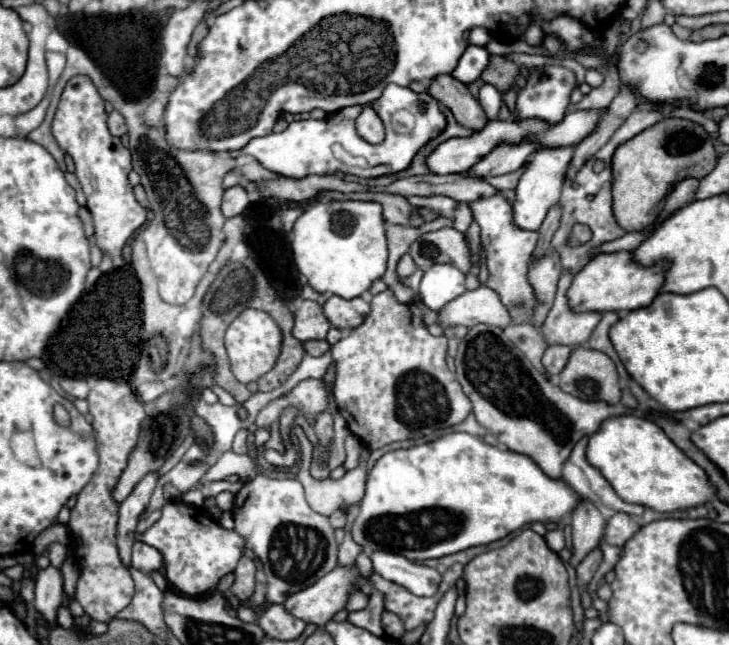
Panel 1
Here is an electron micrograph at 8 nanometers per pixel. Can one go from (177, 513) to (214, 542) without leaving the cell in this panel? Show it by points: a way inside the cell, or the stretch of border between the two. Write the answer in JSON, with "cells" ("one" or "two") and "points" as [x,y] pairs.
{"cells":"one","points":[[194,526]]}

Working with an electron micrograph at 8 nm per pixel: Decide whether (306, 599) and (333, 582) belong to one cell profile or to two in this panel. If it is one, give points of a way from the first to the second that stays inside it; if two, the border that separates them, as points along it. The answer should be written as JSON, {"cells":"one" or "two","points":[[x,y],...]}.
{"cells":"one","points":[[318,590]]}

